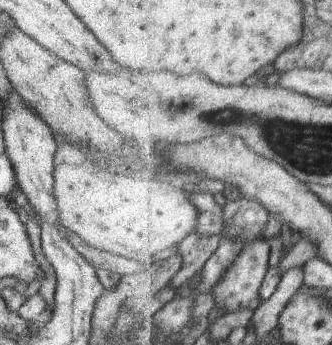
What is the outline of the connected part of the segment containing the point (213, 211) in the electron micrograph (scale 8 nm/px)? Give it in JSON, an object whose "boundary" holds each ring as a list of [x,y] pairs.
{"boundary":[[[204,191],[192,192],[192,201],[200,209],[200,223],[197,231],[206,237],[222,235],[226,231],[224,223],[224,206],[220,207],[212,193]]]}

